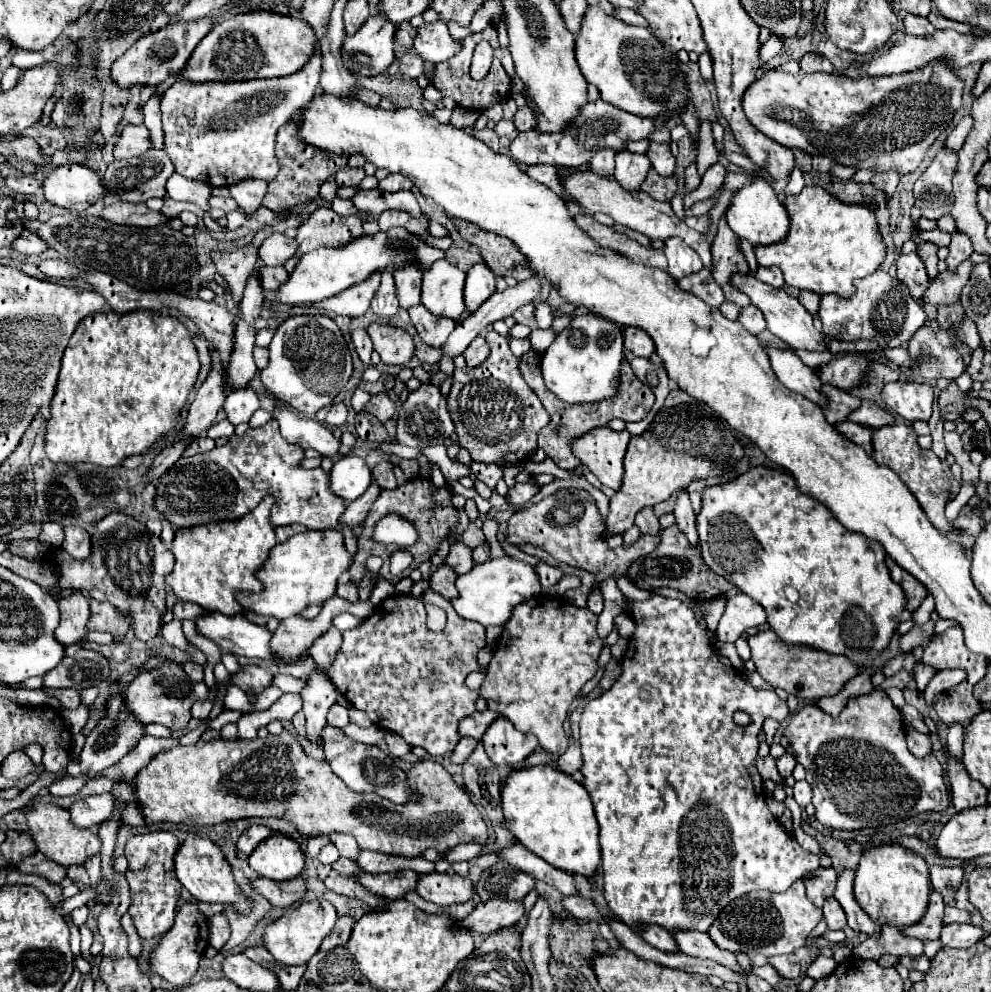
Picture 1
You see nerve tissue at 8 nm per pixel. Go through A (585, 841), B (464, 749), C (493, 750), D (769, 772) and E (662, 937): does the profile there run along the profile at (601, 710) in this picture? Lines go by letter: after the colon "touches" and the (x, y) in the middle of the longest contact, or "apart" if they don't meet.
A: touches (596, 821)
B: apart
C: apart
D: touches (757, 769)
E: touches (654, 925)

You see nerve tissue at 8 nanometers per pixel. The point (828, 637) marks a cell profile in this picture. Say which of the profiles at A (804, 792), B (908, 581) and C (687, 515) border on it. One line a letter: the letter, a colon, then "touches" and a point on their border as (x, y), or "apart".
A: apart
B: touches (896, 582)
C: touches (697, 530)

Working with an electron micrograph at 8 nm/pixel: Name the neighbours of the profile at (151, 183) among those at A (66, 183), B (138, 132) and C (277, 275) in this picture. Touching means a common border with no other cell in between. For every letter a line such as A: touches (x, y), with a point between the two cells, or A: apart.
A: touches (105, 188)
B: touches (134, 156)
C: apart

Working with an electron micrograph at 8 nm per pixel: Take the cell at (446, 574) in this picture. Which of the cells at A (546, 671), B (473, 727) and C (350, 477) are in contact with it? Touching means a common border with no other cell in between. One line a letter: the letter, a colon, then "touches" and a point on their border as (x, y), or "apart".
A: apart
B: apart
C: apart

